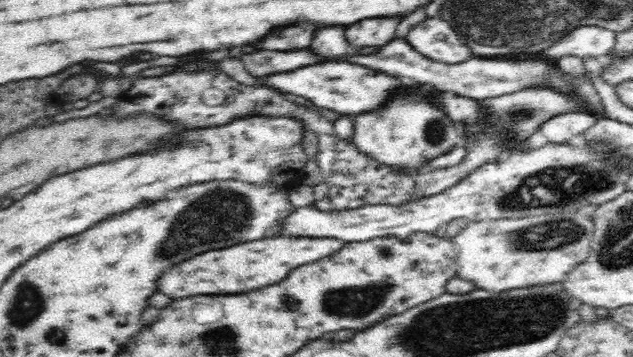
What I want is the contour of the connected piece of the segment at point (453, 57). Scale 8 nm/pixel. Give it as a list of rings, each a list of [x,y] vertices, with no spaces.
[[[429,18],[419,22],[409,32],[407,38],[417,52],[425,54],[431,60],[457,64],[473,56],[471,50],[453,32],[453,28],[439,18]]]

